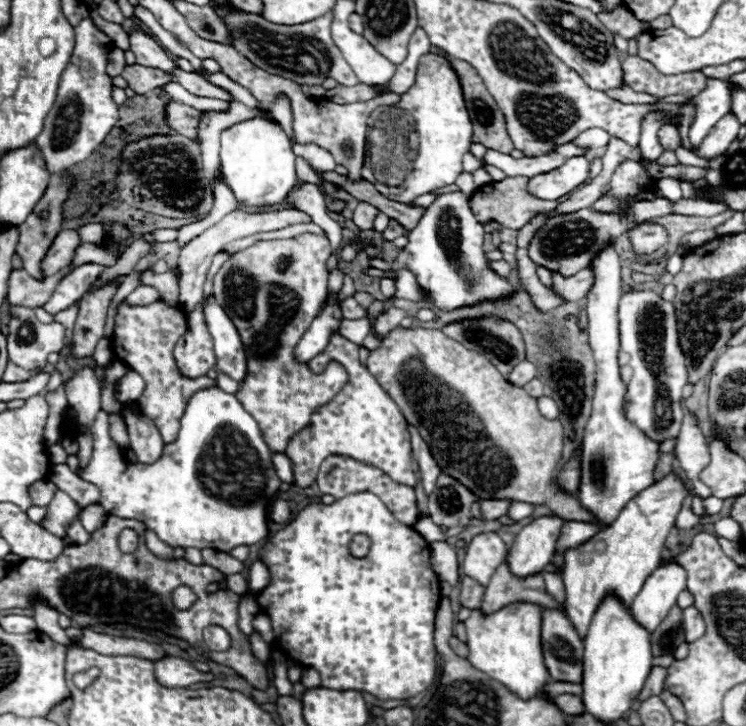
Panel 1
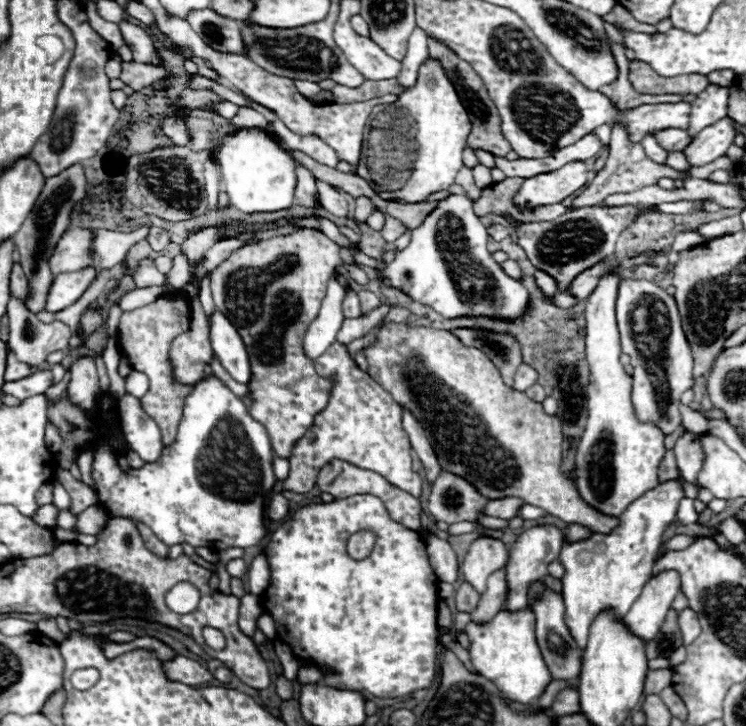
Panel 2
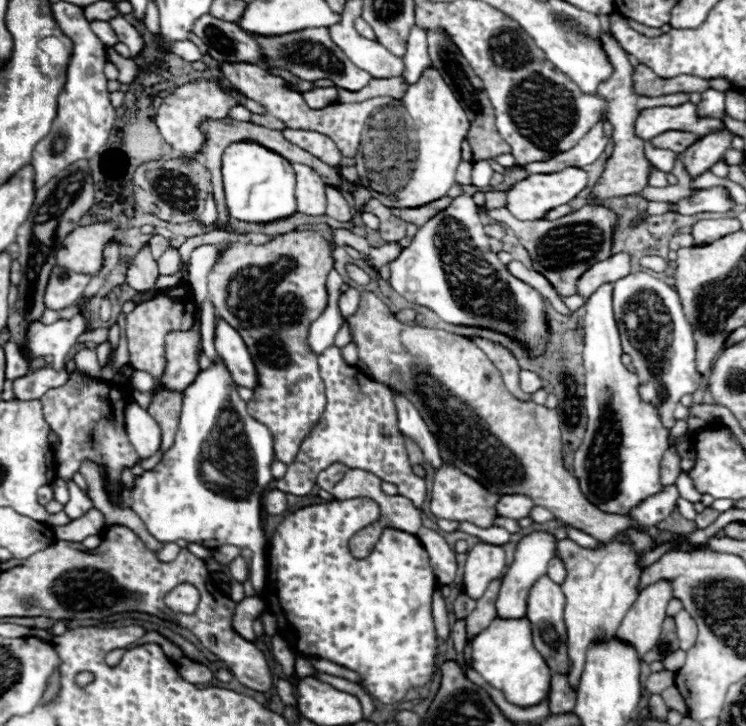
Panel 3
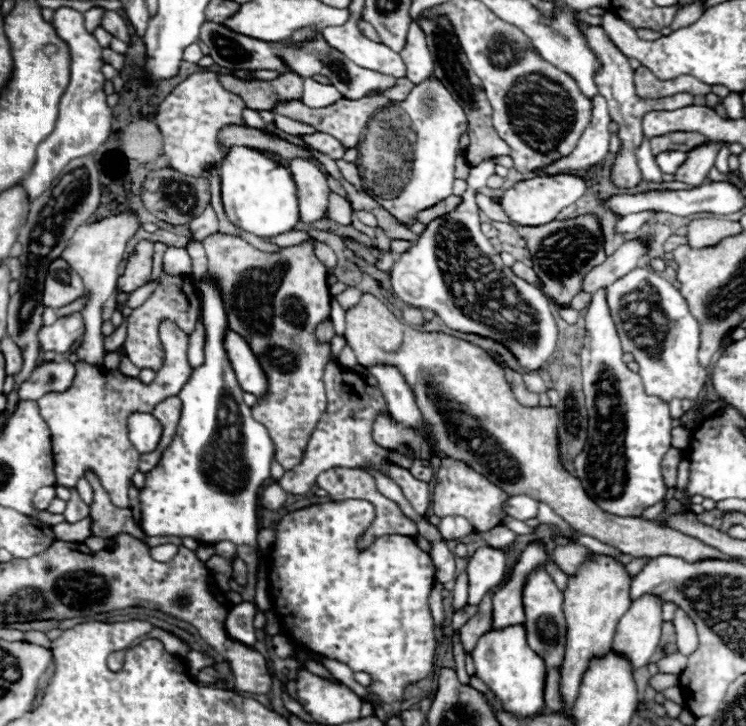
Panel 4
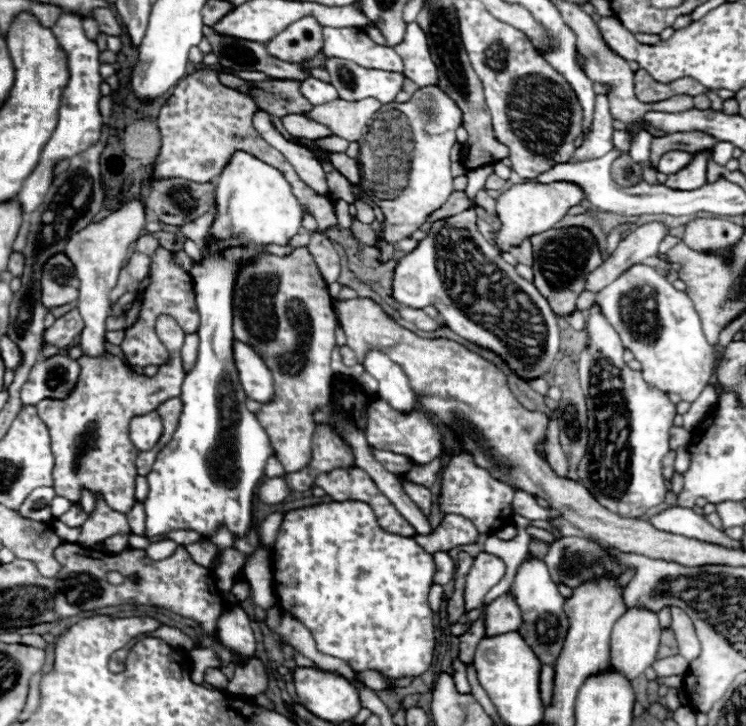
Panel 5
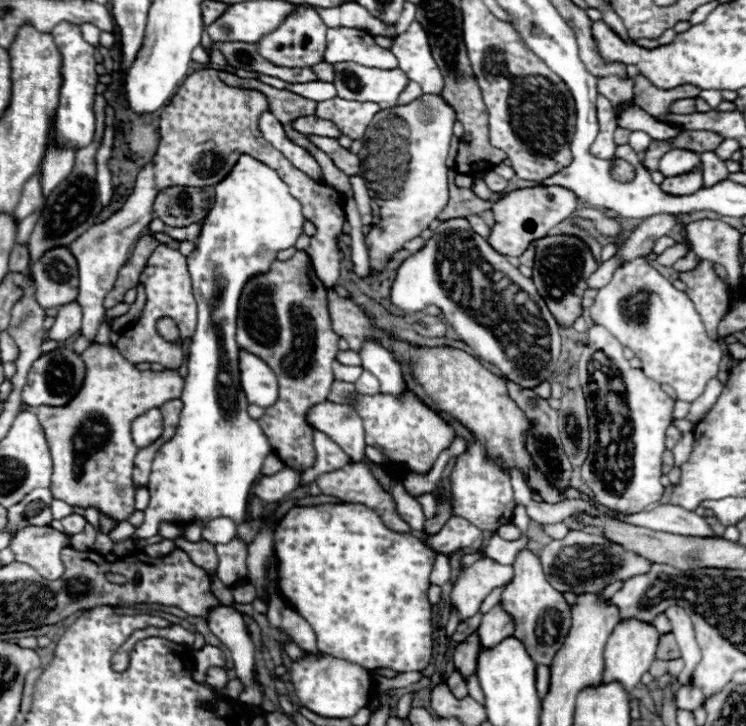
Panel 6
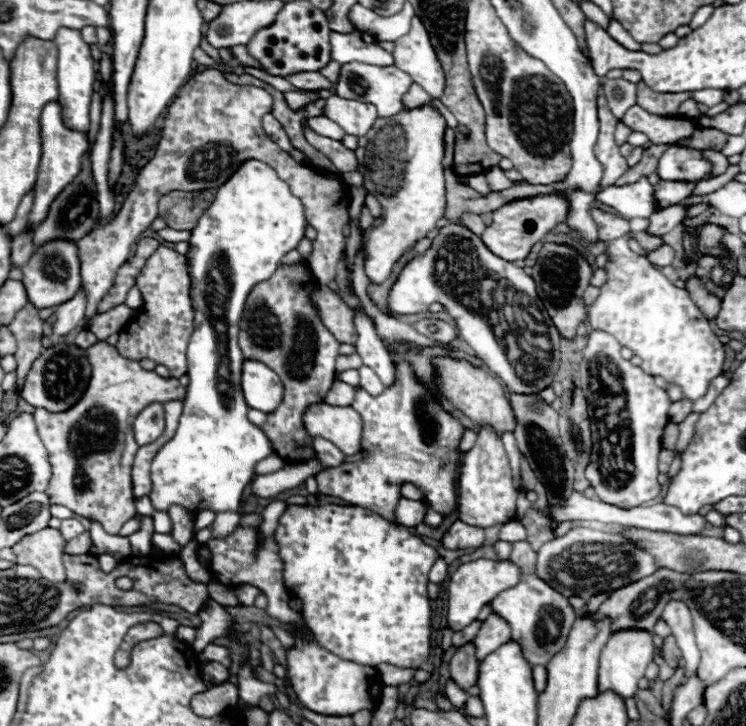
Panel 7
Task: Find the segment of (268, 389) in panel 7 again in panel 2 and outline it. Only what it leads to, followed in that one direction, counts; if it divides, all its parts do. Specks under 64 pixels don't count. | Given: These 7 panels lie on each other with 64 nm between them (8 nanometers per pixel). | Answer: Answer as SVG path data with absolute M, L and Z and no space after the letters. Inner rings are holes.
M214 312L210 318L210 342L212 350L226 368L226 372L240 384L248 384L252 378L248 352L238 330L228 322L220 312Z

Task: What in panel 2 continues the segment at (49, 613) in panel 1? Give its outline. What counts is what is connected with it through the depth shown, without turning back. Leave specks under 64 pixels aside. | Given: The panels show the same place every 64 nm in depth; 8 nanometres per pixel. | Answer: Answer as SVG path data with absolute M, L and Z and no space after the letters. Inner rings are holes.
M48 618L48 620L38 622L38 630L40 630L44 636L48 636L50 640L54 640L54 642L60 642L60 640L64 638L64 634L58 632L58 626L56 626L56 620L54 620L54 618Z

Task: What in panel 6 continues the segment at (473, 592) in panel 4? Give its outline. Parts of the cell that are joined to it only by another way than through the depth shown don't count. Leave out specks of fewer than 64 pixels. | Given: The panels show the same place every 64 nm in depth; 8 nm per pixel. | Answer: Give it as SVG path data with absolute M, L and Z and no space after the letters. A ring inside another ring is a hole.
M480 558L472 566L458 572L452 584L452 606L458 612L460 622L478 614L484 598L500 586L506 586L514 580L514 568L498 564L492 558Z

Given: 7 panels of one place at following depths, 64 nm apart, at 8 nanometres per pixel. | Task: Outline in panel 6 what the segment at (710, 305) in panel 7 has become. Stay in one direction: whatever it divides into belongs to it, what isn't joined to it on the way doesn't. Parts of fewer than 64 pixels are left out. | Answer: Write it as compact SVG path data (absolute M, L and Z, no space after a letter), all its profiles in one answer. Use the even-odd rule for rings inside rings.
M700 260L700 264L694 270L680 274L680 280L686 284L686 294L694 302L698 314L702 316L706 330L710 332L710 336L718 338L716 326L726 314L730 300L728 286L722 284L720 278L716 278L708 260Z

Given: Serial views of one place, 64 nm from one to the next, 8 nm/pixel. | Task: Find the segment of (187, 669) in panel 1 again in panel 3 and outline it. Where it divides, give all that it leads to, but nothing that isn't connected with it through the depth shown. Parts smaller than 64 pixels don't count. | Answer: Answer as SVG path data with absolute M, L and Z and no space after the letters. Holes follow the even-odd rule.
M182 658L178 662L178 670L184 676L184 680L188 680L192 684L204 684L204 682L210 682L214 678L214 672L208 666L196 664L190 658Z

